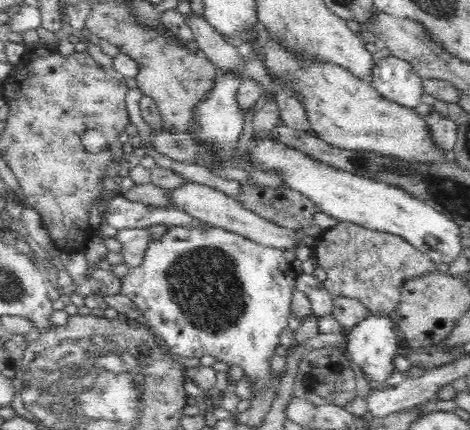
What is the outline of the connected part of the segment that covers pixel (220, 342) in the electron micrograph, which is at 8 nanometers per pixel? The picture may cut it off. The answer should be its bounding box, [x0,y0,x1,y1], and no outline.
[120,227,298,404]

